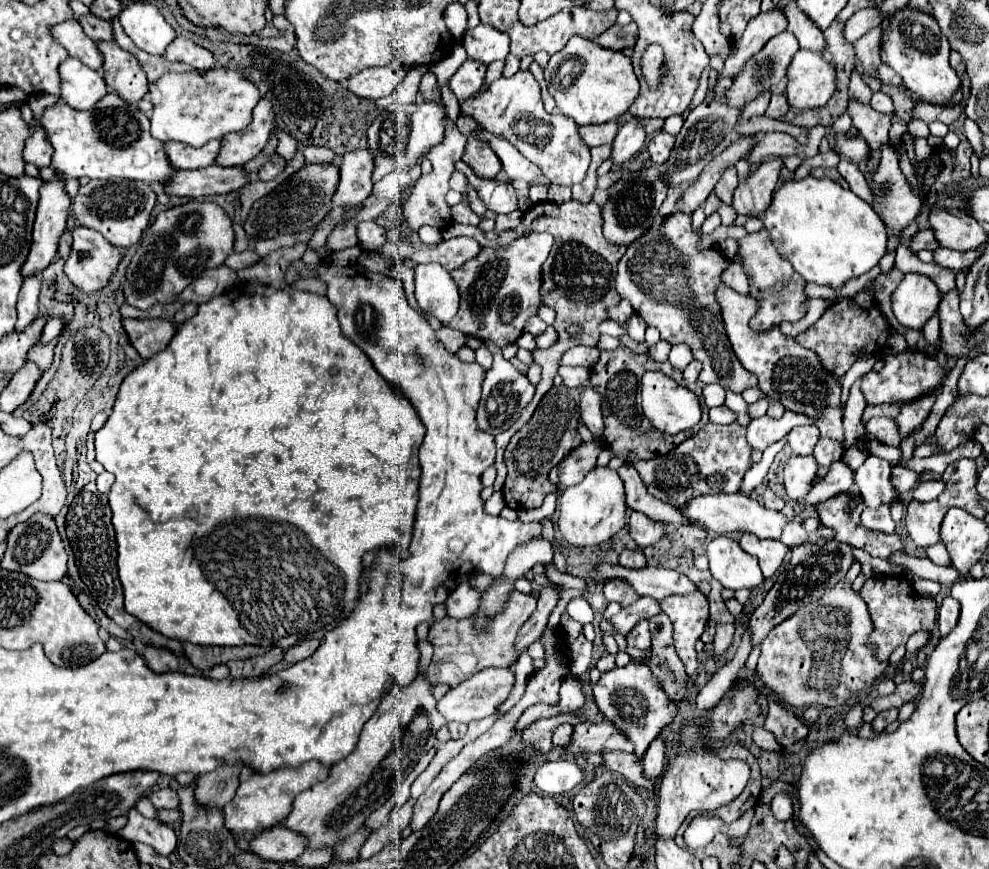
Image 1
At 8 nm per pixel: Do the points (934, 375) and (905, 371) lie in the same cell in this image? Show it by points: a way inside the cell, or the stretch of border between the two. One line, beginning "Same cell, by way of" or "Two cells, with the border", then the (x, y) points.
Same cell, by way of (920, 373)

